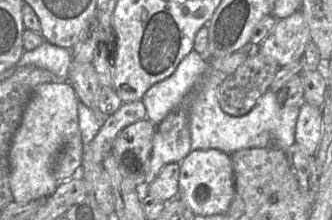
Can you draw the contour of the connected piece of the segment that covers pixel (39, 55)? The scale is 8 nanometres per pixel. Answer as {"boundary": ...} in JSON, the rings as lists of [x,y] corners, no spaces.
{"boundary":[[[43,39],[40,46],[32,51],[24,51],[18,64],[21,67],[37,66],[50,71],[59,82],[68,81],[71,65],[71,50],[48,43]]]}

